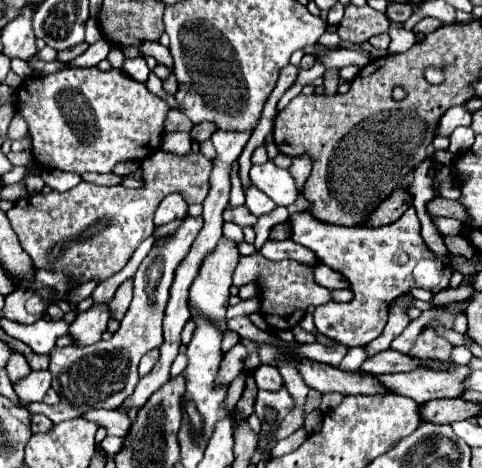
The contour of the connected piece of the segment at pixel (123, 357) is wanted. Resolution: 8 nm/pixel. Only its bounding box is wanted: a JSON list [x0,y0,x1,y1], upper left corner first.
[49,217,201,413]

